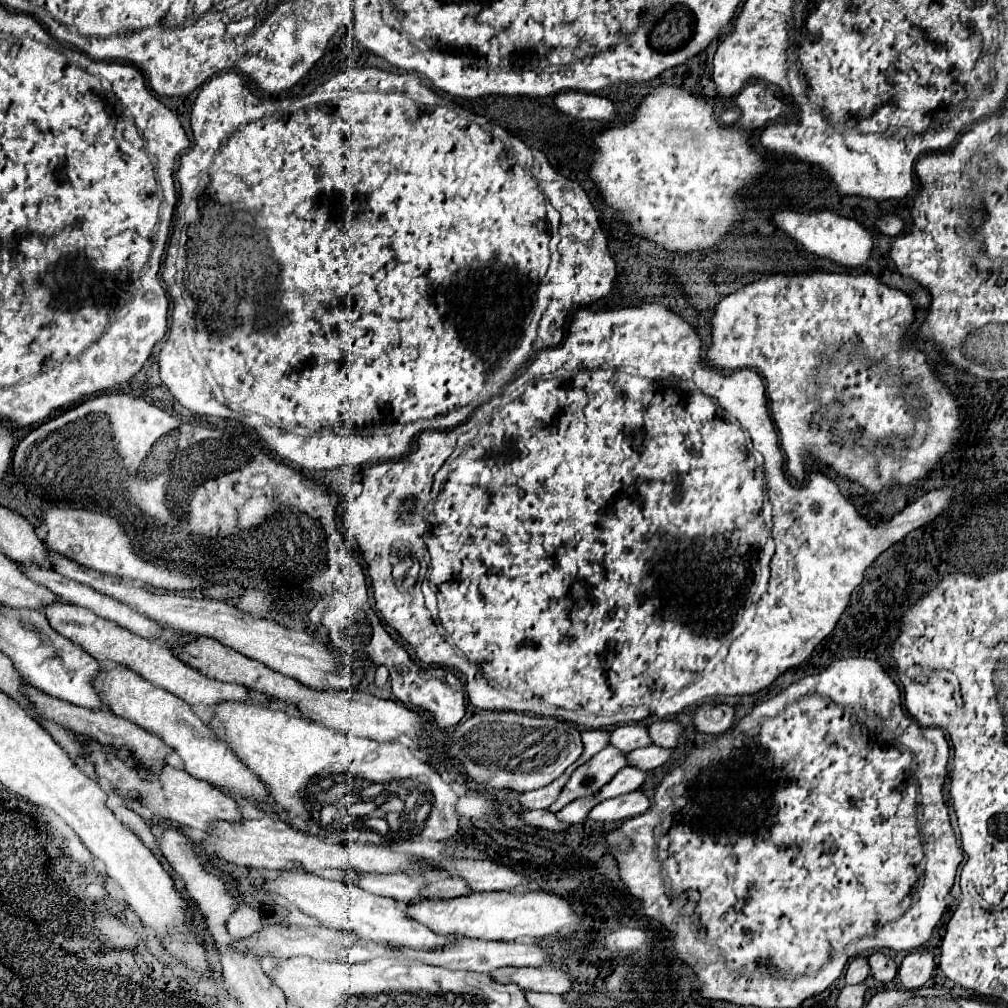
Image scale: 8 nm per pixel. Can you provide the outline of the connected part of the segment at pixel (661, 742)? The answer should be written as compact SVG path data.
M655 721L649 725L649 731L651 731L651 739L653 739L653 745L659 745L659 747L677 747L683 733L685 733L685 727L679 723L679 721Z

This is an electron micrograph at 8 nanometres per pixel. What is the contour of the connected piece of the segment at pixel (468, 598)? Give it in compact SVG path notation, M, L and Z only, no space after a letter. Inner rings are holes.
M653 303L653 305L641 305L641 307L629 307L629 309L603 309L603 310L598 310L598 311L594 311L594 310L592 310L592 309L591 309L591 308L589 308L589 307L583 307L583 308L581 308L581 309L579 309L579 311L577 311L577 313L575 313L575 315L573 315L573 316L572 316L572 319L571 319L571 327L569 327L569 335L566 335L566 338L565 338L565 343L563 343L563 345L559 345L559 347L556 347L556 348L547 348L547 349L543 349L543 350L541 350L541 351L539 351L539 353L537 353L537 354L536 354L536 355L535 355L535 356L534 356L534 358L533 358L533 362L531 362L531 365L529 365L529 367L527 367L527 371L525 371L525 373L523 373L523 375L519 375L519 379L515 379L515 381L511 381L511 383L509 383L509 385L507 385L507 387L505 387L505 389L503 389L503 393L501 393L501 395L497 395L497 397L493 397L493 399L491 399L491 401L487 401L487 403L483 403L483 405L481 405L481 406L480 406L480 407L478 407L478 408L477 408L477 409L476 409L476 410L475 410L475 411L474 411L474 413L473 413L473 414L472 414L472 415L471 415L471 417L470 417L470 418L469 418L469 421L467 421L467 423L463 423L463 424L461 424L461 425L459 425L459 427L458 427L458 426L457 426L457 427L454 427L454 428L452 428L452 429L449 429L449 430L445 430L445 431L423 431L423 433L421 433L421 435L419 435L419 443L417 443L417 449L415 449L415 451L411 451L411 453L409 453L409 455L407 455L407 457L403 457L403 459L397 459L397 461L385 461L385 463L377 463L377 465L371 465L371 467L369 467L369 469L367 469L367 471L365 471L365 473L363 473L363 493L361 493L361 495L359 495L359 497L357 497L357 499L355 499L355 501L353 501L353 503L351 503L351 504L348 504L348 505L347 505L347 507L346 507L346 510L345 510L345 512L344 512L344 514L343 514L343 517L342 517L342 524L343 524L343 528L344 528L344 531L345 531L345 535L344 535L344 536L345 536L345 539L346 539L346 541L347 541L347 543L348 543L348 545L349 545L349 552L350 552L350 553L351 553L351 556L352 556L352 557L354 557L354 553L355 553L355 552L356 552L356 553L357 553L357 554L358 554L358 556L359 556L359 557L360 557L360 555L361 555L361 554L363 554L363 557L365 557L365 558L362 558L362 559L363 559L363 561L364 561L364 562L365 562L365 563L366 563L366 565L367 565L367 567L369 567L369 575L371 575L371 583L373 583L373 591L375 591L375 609L377 609L377 611L379 611L379 615L381 615L381 619L383 619L383 621L385 621L385 623L389 623L389 625L391 625L391 627L395 627L395 629L397 629L397 631L399 631L399 635L403 635L403 637L405 637L405 639L407 639L407 641L409 641L409 643L411 643L411 645L413 645L413 647L415 647L415 653L417 653L417 657L419 657L419 659L421 659L421 661L425 661L425 663L439 663L439 665L449 665L449 667L453 667L453 669L457 669L457 671L459 671L459 673L460 673L460 674L462 674L462 675L464 675L464 676L466 676L466 677L465 677L465 679L466 679L466 682L470 682L470 681L475 681L475 683L465 683L465 691L467 691L467 697L469 697L469 703L471 703L471 705L475 705L475 707L479 707L479 709L489 709L489 711L513 711L513 713L533 713L533 715L553 715L553 717L559 717L559 719L567 719L567 721L573 721L573 723L577 723L577 725L583 725L583 727L589 727L589 729L591 729L591 727L593 727L593 729L601 729L601 727L615 727L615 725L621 725L621 723L631 723L631 721L645 721L645 719L653 719L653 717L655 717L655 719L665 719L665 717L667 717L667 715L675 715L675 713L681 713L681 711L683 711L683 709L687 709L687 707L691 707L691 705L697 705L697 703L699 703L699 701L703 701L703 699L707 699L707 697L719 697L719 695L753 695L753 693L757 693L757 691L761 691L761 689L765 689L765 687L769 687L769 685L771 685L771 683L773 683L773 681L775 681L775 679L777 679L777 677L779 677L779 675L781 675L781 673L785 673L785 671L787 671L787 669L793 669L793 667L799 667L799 665L801 665L801 663L805 663L805 661L807 661L807 659L809 659L809 657L811 657L811 653L813 653L813 651L815 651L815 647L817 647L817 645L819 645L819 643L821 643L821 641L823 641L823 639L825 639L825 637L827 637L827 635L829 635L829 633L831 633L831 631L833 631L833 629L835 629L835 625L837 625L837 621L839 621L839 617L841 617L841 615L843 615L843 611L845 611L845 609L847 609L847 605L849 605L849 601L851 601L851 593L853 593L853 591L855 591L855 587L859 587L859 585L861 585L861 581L863 581L863 573L865 573L865 569L867 569L867 567L869 567L869 565L871 565L871 563L873 563L873 561L875 561L875 559L877 559L877 557L879 557L879 555L881 555L881 553L883 553L883 551L885 551L885 549L889 549L889 547L891 547L891 545L893 545L893 543L897 543L897 541L901 541L901 539L903 539L903 537L905 537L905 535L909 535L909 533L911 533L911 531L915 531L915 529L919 529L919 527L923 527L923 525L927 525L927 523L929 523L929 521L933 521L933 519L935 519L935 517L939 517L939 515L941 515L941 513L943 513L943 511L945 511L945 509L947 509L947 507L949 507L949 505L951 505L951 501L953 501L953 499L955 499L955 493L957 493L957 491L955 491L955 487L943 487L943 489L937 489L937 491L929 491L929 493L927 493L927 495L923 495L923 497L919 497L919 499L917 499L917 501L915 501L915 503L911 503L911 505L907 505L907 507L905 507L905 509L903 509L903 511L901 511L901 513L899 513L899 515L895 515L895 517L893 517L893 519L891 519L891 521L889 521L889 523L879 523L879 525L875 525L875 527L871 527L871 525L869 525L869 523L867 523L867 519L863 519L863 517L861 517L861 515L859 515L859 513L857 513L857 511L855 511L855 507L853 507L853 505L851 505L851 503L849 503L849 501L847 501L847 499L845 499L845 497L843 497L843 495L841 495L841 491L839 491L839 487L837 487L837 485L835 485L835 481L831 481L831 479L829 479L829 477L827 477L827 475L821 475L821 473L817 473L817 471L813 471L813 473L809 473L809 477L807 477L807 481L805 481L805 483L803 483L803 485L799 485L799 483L795 483L795 481L793 481L793 479L791 479L791 477L789 477L789 475L785 475L785 473L783 473L783 471L785 471L785 469L783 469L783 455L781 455L781 449L779 449L779 441L777 441L777 439L775 439L775 437L777 437L777 433L775 433L775 427L773 427L773 423L771 423L771 419L769 419L769 411L767 411L767 402L766 402L766 396L765 396L765 385L764 385L764 382L763 382L763 379L762 379L762 378L761 378L761 377L759 377L759 373L757 373L757 372L756 372L756 371L751 371L751 369L741 369L741 371L733 371L733 372L730 372L730 373L728 373L728 374L725 374L725 373L724 373L724 372L722 372L722 371L720 371L720 370L718 370L718 369L716 369L716 368L713 368L713 367L707 367L707 365L705 365L705 363L703 363L703 359L701 359L701 341L699 341L699 337L697 337L697 335L695 335L695 333L693 333L693 347L691 347L691 327L689 327L689 325L687 325L687 323L685 323L685 321L683 321L683 319L679 319L679 317L677 317L677 315L675 315L675 313L671 313L671 311L669 311L669 309L665 309L665 307L661 307L661 305L655 305L655 303ZM443 443L447 443L447 455L449 455L449 457L447 457L447 459L450 459L450 461L451 461L451 463L449 463L449 475L447 475L447 481L445 481L445 485L443 485L443 489L441 489L441 491L439 491L439 495L437 495L437 499L435 499L435 507L433 507L433 513L431 513L431 515L429 515L429 507L431 507L431 487L433 487L433 475L435 475L435 473L437 473L437 471L439 471L439 469L441 469L441 465L443 465ZM493 483L499 483L499 487L505 487L505 491L499 491L499 493L495 493L495 491L491 491L491 485L493 485ZM766 495L767 495L767 497L769 497L769 503L771 503L771 507L773 507L773 529L771 529L771 537L773 537L773 541L775 541L775 555L773 555L773 559L771 559L771 579L769 579L769 587L767 587L767 591L765 591L765 593L763 593L763 599L759 599L759 597L757 597L757 595L759 595L759 593L757 593L757 591L755 591L755 589L757 589L757 585L759 585L759 575L760 575L760 573L761 573L761 565L759 565L759 558L760 558L760 556L761 556L761 551L763 551L763 546L764 546L764 545L765 545L765 541L767 541L767 521L765 521L765 517L763 517L763 504L764 504L764 501L765 501L765 499L766 499L766 498L765 498L765 497L766 497ZM427 551L429 551L429 581L431 581L431 587L433 587L433 589L435 589L435 593L437 593L437 601L439 601L439 617L438 617L438 605L437 605L437 602L427 602L427 604L425 604L425 600L424 600L424 597L423 597L423 591L421 591L421 585L423 585L423 583L422 583L422 582L423 582L423 581L424 581L424 580L425 580L425 579L426 579L426 575L427 575L427 573L428 573L428 563L427 563L427 560L428 560L428 553L427 553Z

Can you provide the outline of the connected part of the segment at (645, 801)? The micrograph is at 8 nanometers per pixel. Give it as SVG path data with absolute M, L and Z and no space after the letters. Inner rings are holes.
M637 789L613 799L607 799L603 803L599 803L597 807L591 809L589 819L595 821L619 821L619 819L631 819L635 815L645 813L651 807L649 797L645 795L645 791Z

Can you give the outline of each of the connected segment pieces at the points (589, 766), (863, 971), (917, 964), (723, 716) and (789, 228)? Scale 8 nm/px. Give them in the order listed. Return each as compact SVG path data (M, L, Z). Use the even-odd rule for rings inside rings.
M611 745L605 747L603 751L599 751L599 755L595 755L595 759L575 769L571 779L567 781L563 795L559 795L559 799L549 809L561 811L565 805L569 805L579 797L589 797L599 793L601 787L607 785L625 767L629 767L627 753Z
M861 955L849 963L847 973L845 973L845 981L847 981L847 985L855 985L855 983L865 981L867 975L869 975L869 961L867 961L867 957Z
M917 949L903 959L899 967L899 979L907 989L919 989L931 979L933 971L935 971L933 953Z
M701 705L693 717L697 731L723 735L735 725L735 709L731 705Z
M777 211L773 217L775 225L783 229L789 237L799 241L809 253L819 257L827 257L845 267L859 267L871 259L875 235L865 229L859 221L841 217L833 211L813 211L813 213L797 213L797 211Z

